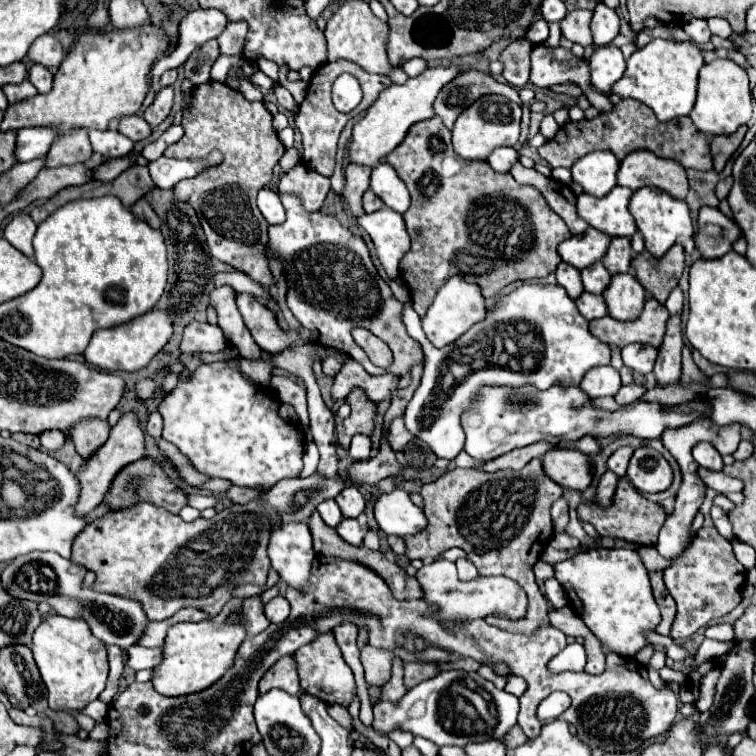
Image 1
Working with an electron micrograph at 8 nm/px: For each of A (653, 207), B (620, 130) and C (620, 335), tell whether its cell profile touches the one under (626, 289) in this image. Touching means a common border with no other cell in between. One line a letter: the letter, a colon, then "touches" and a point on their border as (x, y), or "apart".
A: apart
B: apart
C: touches (632, 319)

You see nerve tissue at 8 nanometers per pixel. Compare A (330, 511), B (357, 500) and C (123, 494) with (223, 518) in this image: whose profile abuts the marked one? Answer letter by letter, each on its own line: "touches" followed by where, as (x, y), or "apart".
A: touches (322, 501)
B: touches (340, 491)
C: touches (149, 503)

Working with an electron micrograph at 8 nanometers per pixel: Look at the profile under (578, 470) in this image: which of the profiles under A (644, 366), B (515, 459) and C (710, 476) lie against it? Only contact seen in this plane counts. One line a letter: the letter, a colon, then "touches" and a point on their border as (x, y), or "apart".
A: apart
B: touches (547, 451)
C: apart

